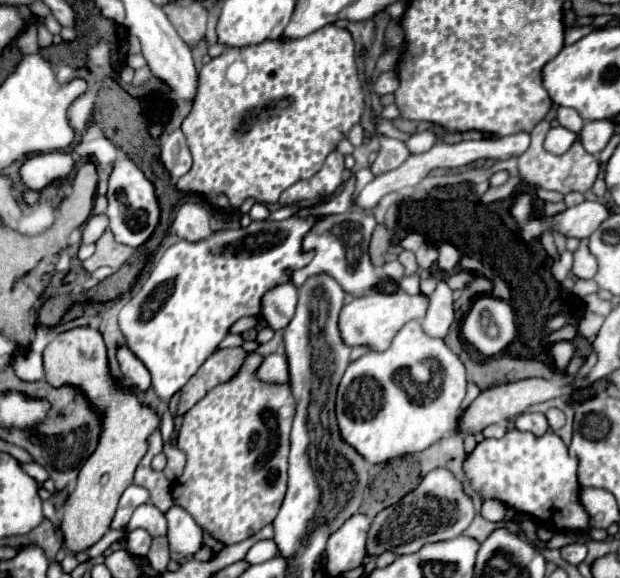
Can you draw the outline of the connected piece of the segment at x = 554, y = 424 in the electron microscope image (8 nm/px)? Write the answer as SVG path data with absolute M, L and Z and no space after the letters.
M550 409L546 413L546 417L548 417L548 423L550 423L552 431L558 431L566 423L566 417L564 417L564 413L560 409Z

